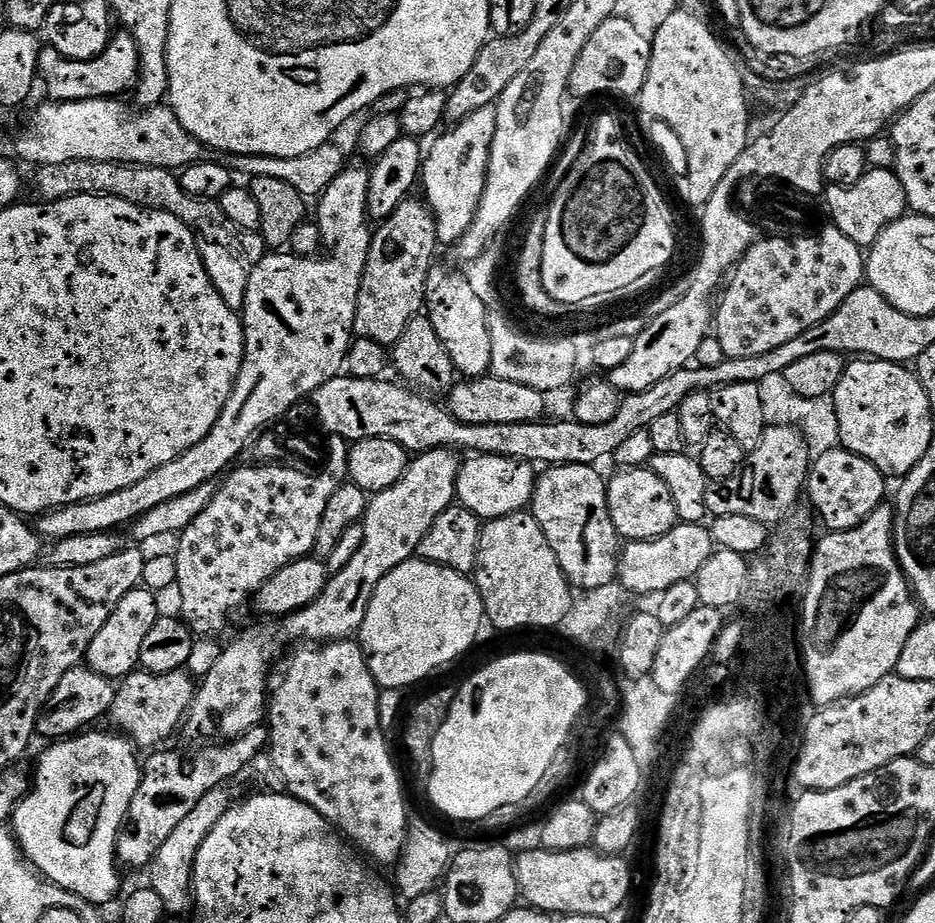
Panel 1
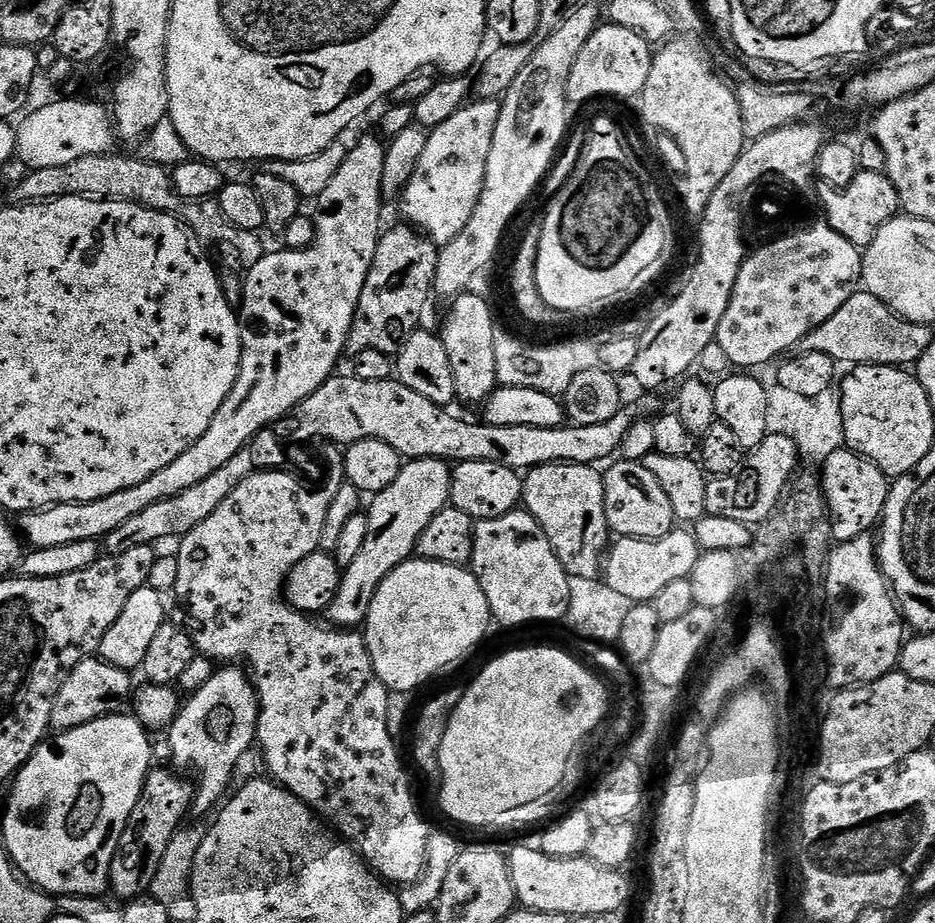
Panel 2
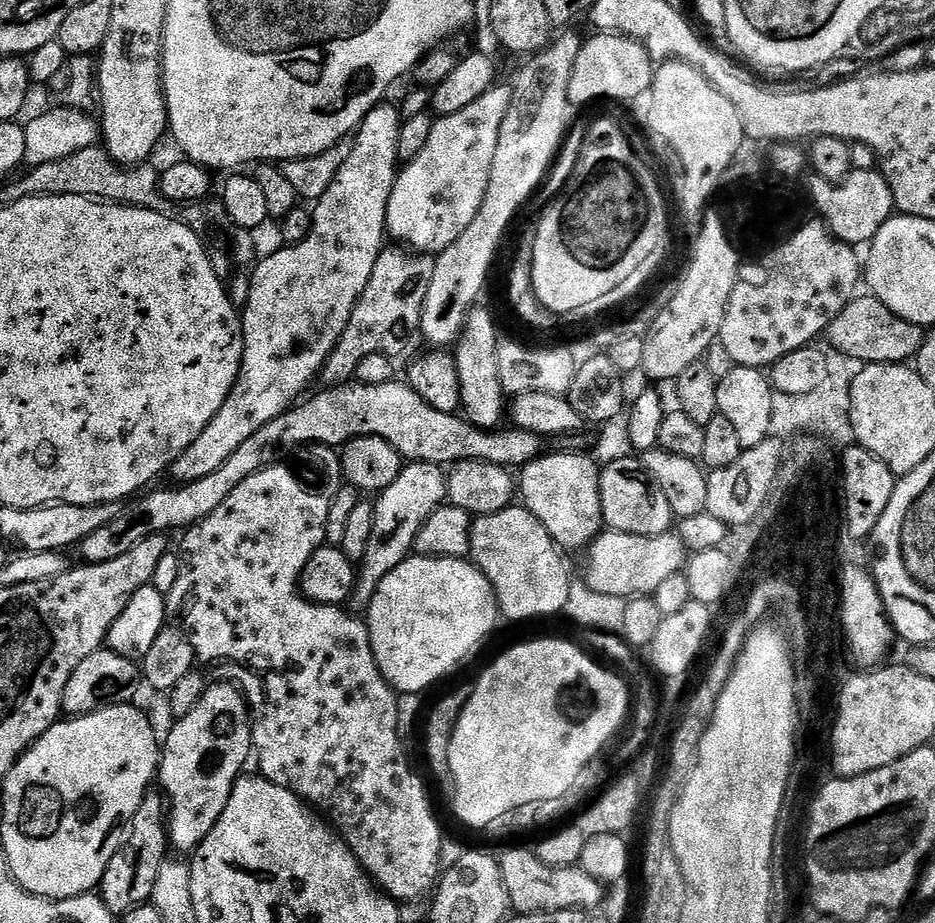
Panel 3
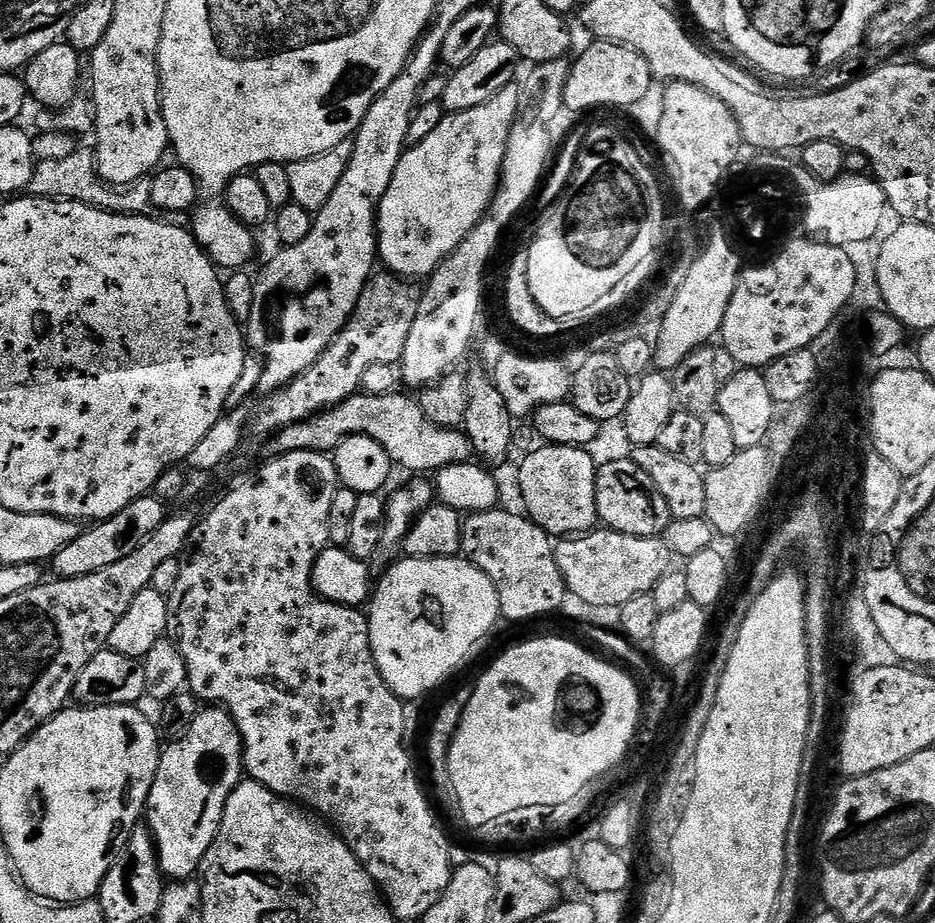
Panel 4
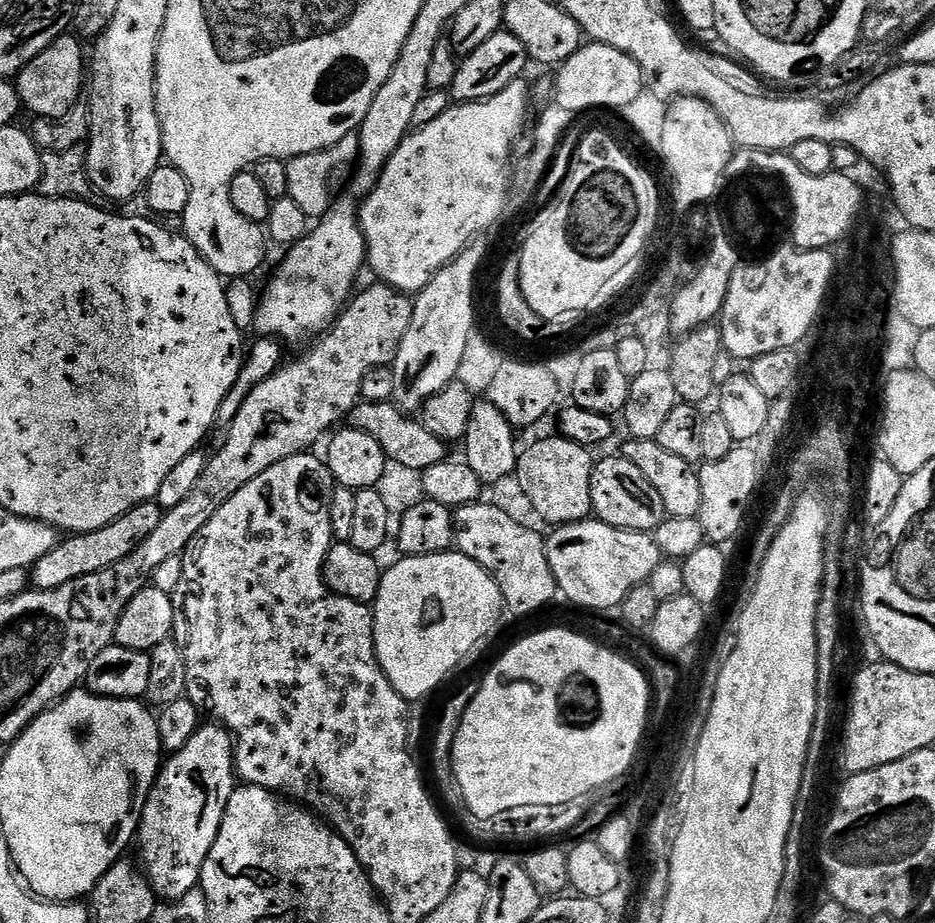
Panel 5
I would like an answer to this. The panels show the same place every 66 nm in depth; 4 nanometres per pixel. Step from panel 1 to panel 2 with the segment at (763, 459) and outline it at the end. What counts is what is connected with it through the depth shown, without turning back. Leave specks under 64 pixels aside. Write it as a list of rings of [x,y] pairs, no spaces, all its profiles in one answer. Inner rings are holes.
[[[768,435],[762,443],[760,443],[756,448],[751,449],[747,453],[746,456],[746,466],[741,468],[738,475],[735,476],[713,476],[708,481],[708,485],[706,486],[706,510],[708,511],[708,515],[717,516],[718,518],[734,518],[738,522],[742,522],[743,524],[749,526],[759,526],[764,523],[765,520],[768,519],[769,516],[772,515],[773,512],[776,511],[778,505],[781,503],[782,497],[785,495],[786,489],[789,487],[790,481],[797,475],[798,467],[796,468],[796,464],[799,465],[801,463],[800,452],[796,448],[796,444],[785,436],[773,436]]]

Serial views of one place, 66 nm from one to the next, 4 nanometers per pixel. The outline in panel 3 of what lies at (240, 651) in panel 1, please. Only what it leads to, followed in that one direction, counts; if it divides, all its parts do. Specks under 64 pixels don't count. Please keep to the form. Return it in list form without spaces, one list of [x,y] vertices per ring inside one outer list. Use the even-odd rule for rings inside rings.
[[[408,462],[401,467],[398,478],[394,478],[394,482],[390,482],[390,486],[386,486],[386,490],[375,497],[374,534],[370,534],[370,542],[366,546],[366,554],[358,564],[356,585],[352,591],[350,601],[350,608],[353,613],[360,614],[367,610],[374,598],[374,594],[378,590],[378,586],[382,582],[382,578],[386,578],[386,574],[390,574],[390,570],[394,570],[402,561],[409,559],[410,553],[416,546],[418,530],[422,530],[426,518],[430,518],[430,514],[434,514],[434,510],[438,510],[440,505],[445,503],[447,495],[448,477],[441,465]],[[216,682],[205,687],[194,710],[179,717],[175,723],[169,730],[168,737],[163,737],[162,740],[158,784],[161,784],[159,787],[166,797],[166,823],[171,847],[175,851],[177,848],[180,852],[192,854],[207,838],[210,830],[214,830],[218,818],[222,818],[222,810],[226,810],[226,802],[230,798],[232,788],[245,771],[244,763],[253,755],[252,722],[244,693],[234,684]]]

